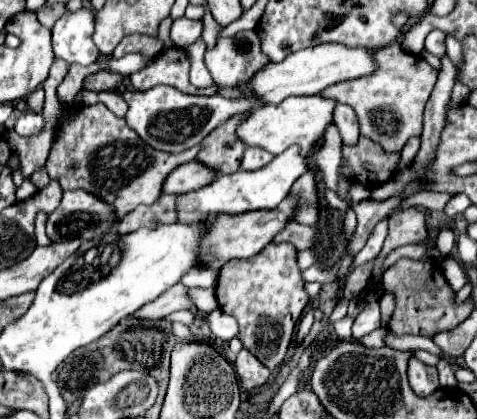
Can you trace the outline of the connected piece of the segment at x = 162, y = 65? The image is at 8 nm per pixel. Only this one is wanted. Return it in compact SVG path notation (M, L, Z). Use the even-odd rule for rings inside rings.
M172 46L172 48L166 48L160 56L156 56L142 70L130 74L130 82L136 90L148 90L158 84L168 84L186 94L212 96L218 92L218 84L212 84L210 88L192 86L188 80L188 72L190 72L190 58L186 50Z

